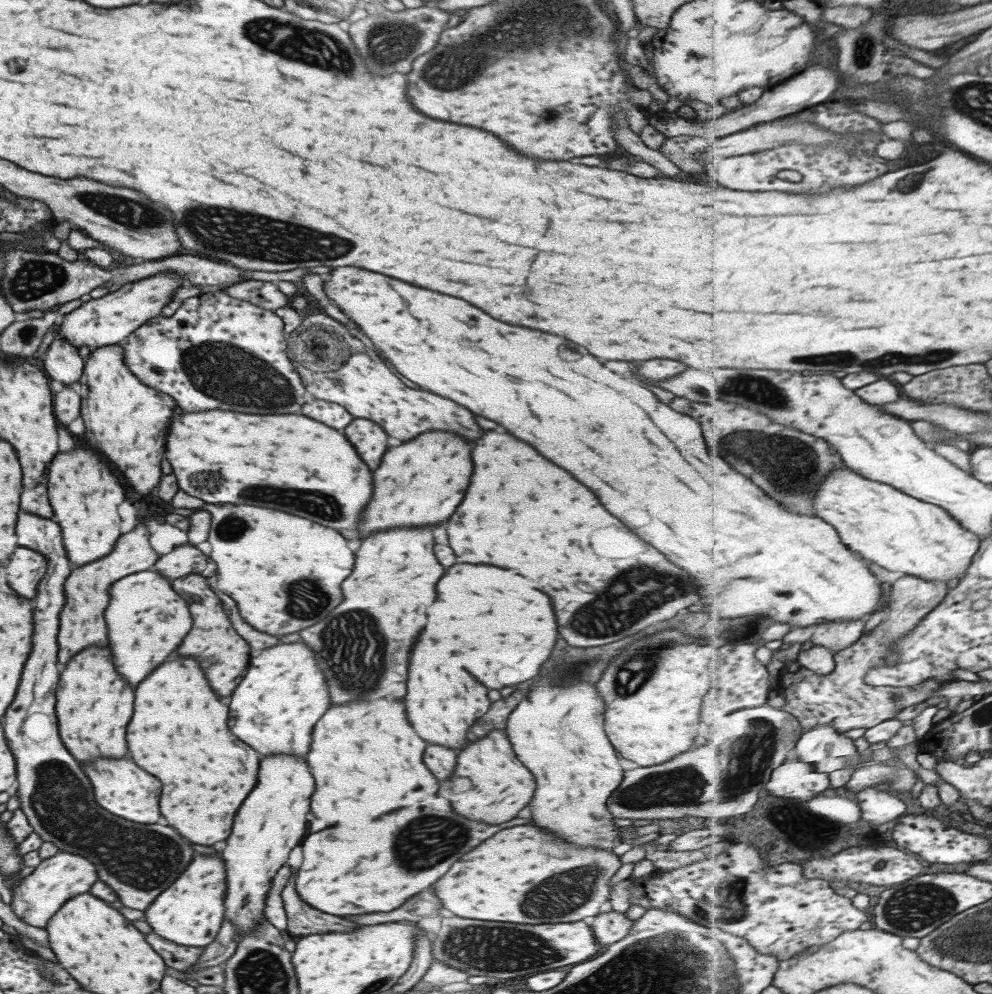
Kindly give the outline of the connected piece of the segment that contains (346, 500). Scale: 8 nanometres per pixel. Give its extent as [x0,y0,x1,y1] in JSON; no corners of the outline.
[165,410,371,530]

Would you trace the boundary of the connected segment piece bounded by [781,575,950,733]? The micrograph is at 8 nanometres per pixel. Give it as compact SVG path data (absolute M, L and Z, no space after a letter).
M905 575L899 579L897 579L891 586L891 591L889 593L889 618L887 621L882 622L879 624L879 626L876 626L873 630L870 630L868 633L865 633L855 644L852 644L849 648L846 648L845 650L839 651L835 655L835 660L836 660L836 667L833 669L833 672L829 675L820 675L817 674L816 672L811 671L811 669L807 669L805 667L802 667L801 664L797 661L797 659L793 660L788 660L785 663L785 666L782 671L782 679L781 679L781 694L783 694L786 704L781 707L781 709L786 710L787 712L790 712L791 714L794 714L802 724L802 730L803 733L805 731L811 730L815 725L818 724L825 724L825 723L831 723L840 733L844 732L849 732L849 730L855 730L855 728L865 728L865 729L870 729L873 728L874 726L877 726L878 724L881 724L882 722L885 722L887 720L891 720L901 712L901 710L905 710L905 708L909 708L909 706L915 706L916 704L928 704L933 701L933 694L937 692L938 688L941 688L941 684L937 684L935 680L935 684L931 684L931 686L912 686L912 687L874 687L872 684L869 684L866 680L865 677L869 675L869 671L872 670L872 668L875 668L876 666L879 667L885 667L886 664L887 666L895 667L896 664L898 664L900 656L897 654L897 652L892 651L892 646L898 642L898 640L901 640L904 638L904 636L907 636L914 628L918 627L918 624L920 622L923 622L925 620L925 617L930 613L935 610L948 596L948 592L950 591L949 586L946 585L946 582L929 582L928 580L923 580L922 578L919 578L918 576L911 576L911 575Z

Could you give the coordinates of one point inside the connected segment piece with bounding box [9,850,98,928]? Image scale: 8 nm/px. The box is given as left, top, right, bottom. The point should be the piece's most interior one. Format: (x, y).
(54, 880)

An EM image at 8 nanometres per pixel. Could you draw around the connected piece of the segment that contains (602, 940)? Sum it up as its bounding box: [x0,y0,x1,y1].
[589,908,633,947]

